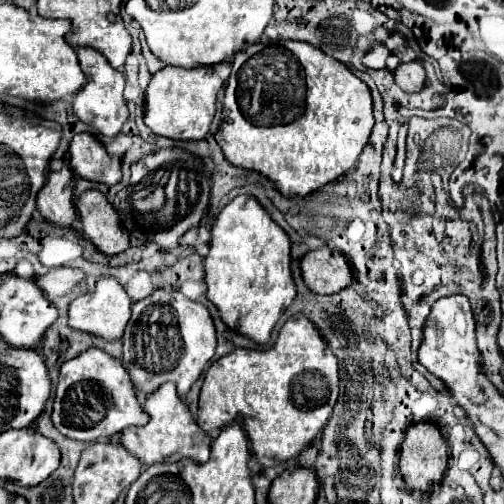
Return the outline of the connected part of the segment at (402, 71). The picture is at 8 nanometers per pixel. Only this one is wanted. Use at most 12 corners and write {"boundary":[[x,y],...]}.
{"boundary":[[404,62],[394,82],[404,92],[418,92],[426,74],[420,62]]}

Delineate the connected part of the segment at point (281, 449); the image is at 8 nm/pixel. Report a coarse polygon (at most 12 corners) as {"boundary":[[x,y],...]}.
{"boundary":[[304,314],[210,366],[196,422],[242,422],[260,466],[296,458],[336,404]]}

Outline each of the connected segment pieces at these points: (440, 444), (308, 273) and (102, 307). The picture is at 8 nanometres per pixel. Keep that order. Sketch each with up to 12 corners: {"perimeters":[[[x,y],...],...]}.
{"perimeters":[[[416,422],[400,446],[400,476],[430,492],[444,476],[448,442]],[[308,250],[302,280],[316,294],[350,286],[352,268],[338,250]],[[116,278],[68,306],[68,326],[120,340],[132,300]]]}

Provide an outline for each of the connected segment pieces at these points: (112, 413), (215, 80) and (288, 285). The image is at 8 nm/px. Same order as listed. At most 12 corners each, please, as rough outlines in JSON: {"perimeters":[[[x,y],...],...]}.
{"perimeters":[[[98,348],[60,366],[50,418],[80,442],[150,420]],[[166,66],[146,88],[144,124],[202,140],[222,78]],[[248,194],[218,214],[206,298],[256,344],[296,296],[290,238]]]}

